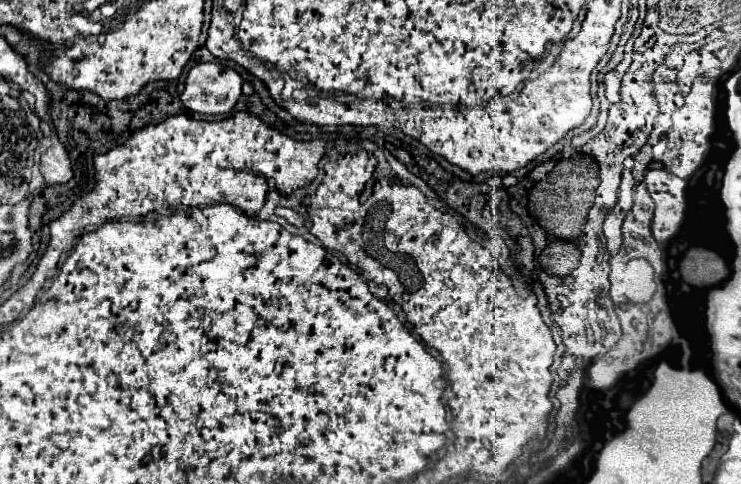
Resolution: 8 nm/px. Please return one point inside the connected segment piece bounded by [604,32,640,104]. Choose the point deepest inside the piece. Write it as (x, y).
(613, 80)

